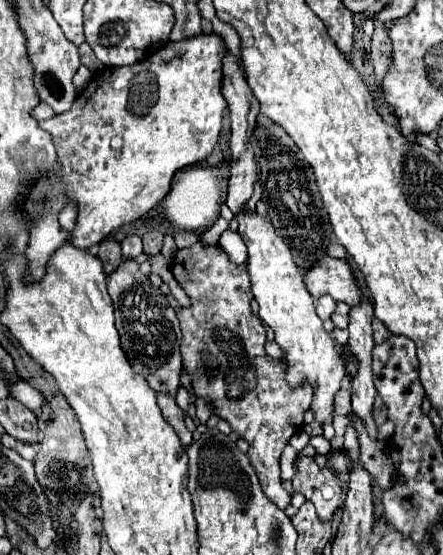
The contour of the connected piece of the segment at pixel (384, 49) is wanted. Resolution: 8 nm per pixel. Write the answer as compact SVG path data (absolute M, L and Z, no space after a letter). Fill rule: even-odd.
M373 19L375 31L371 37L371 61L375 67L375 79L377 85L383 85L383 77L387 75L387 69L391 67L391 39L385 29L385 25L377 19Z

